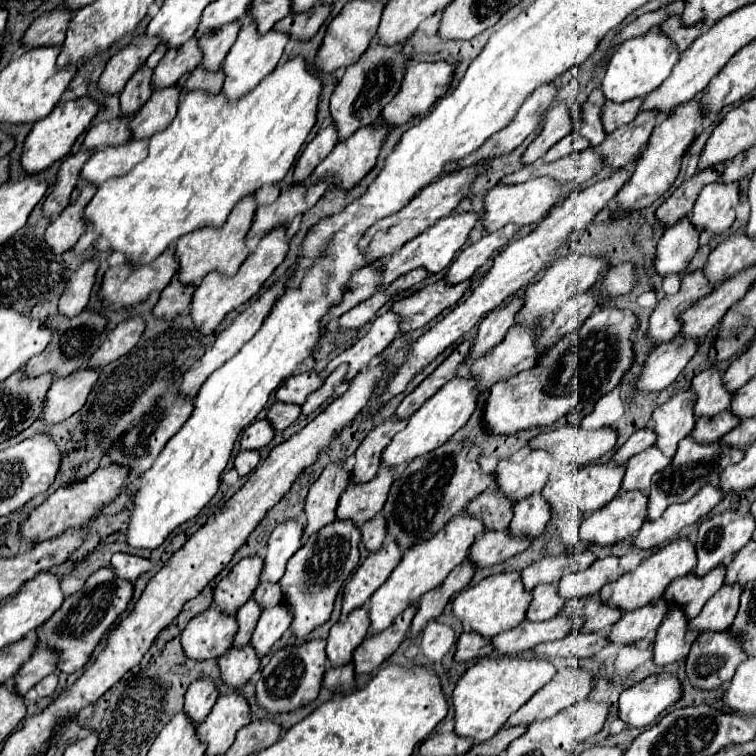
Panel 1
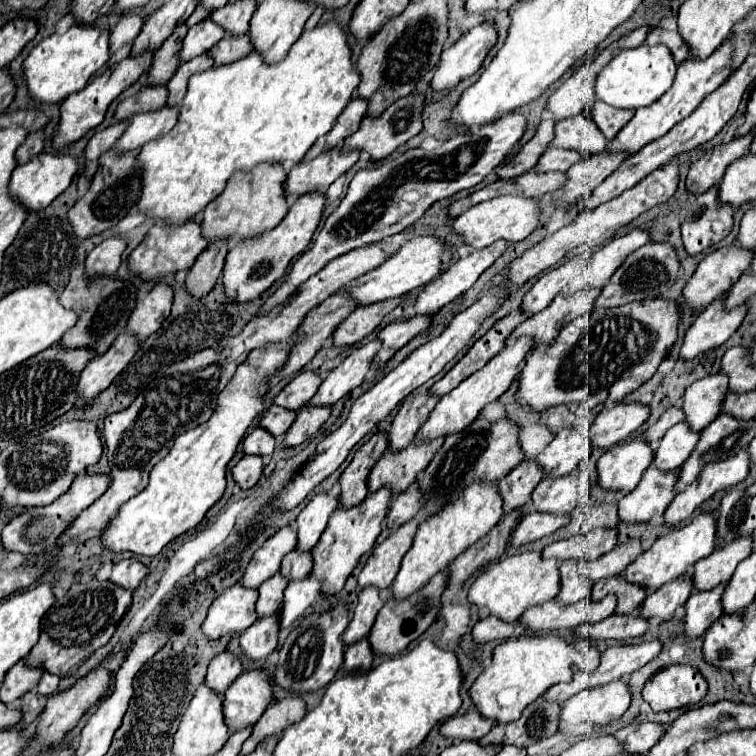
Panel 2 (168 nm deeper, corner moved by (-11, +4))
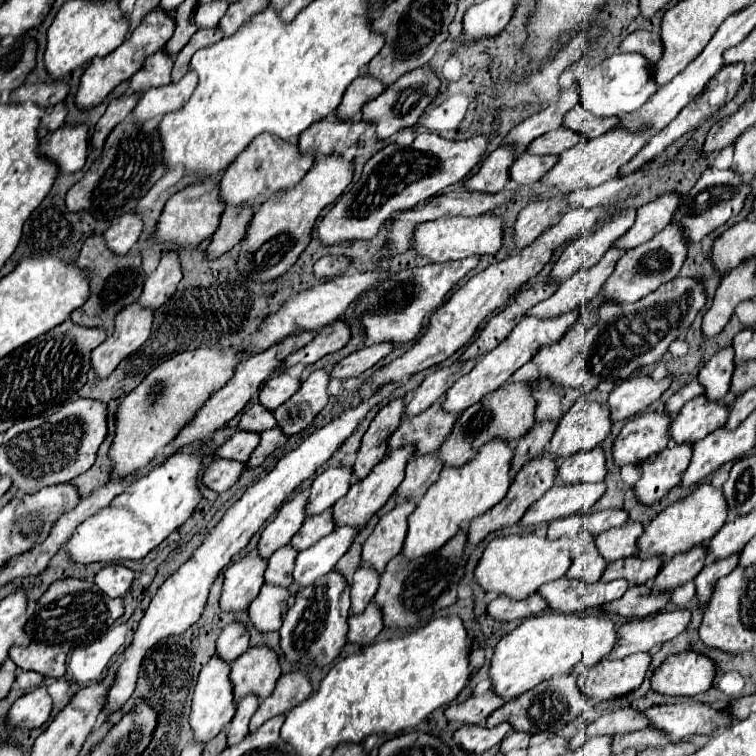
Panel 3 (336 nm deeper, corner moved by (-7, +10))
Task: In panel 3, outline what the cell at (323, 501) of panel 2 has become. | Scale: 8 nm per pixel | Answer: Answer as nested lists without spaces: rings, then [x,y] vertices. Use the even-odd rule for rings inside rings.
[[[327,467],[319,477],[315,477],[311,489],[309,489],[309,503],[307,503],[307,515],[317,515],[329,507],[335,505],[337,499],[341,499],[353,483],[353,469],[351,467]]]

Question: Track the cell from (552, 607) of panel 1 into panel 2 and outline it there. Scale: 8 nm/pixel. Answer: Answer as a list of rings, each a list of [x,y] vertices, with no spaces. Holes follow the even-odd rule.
[[[575,559],[561,563],[559,573],[561,573],[561,589],[559,595],[555,597],[557,603],[569,605],[591,595],[591,583],[579,571],[579,563]]]

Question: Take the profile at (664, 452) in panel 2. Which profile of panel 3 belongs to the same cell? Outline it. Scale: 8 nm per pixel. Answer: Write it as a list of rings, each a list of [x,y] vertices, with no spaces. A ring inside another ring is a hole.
[[[705,395],[693,397],[685,407],[675,415],[671,425],[671,437],[675,443],[695,443],[709,435],[711,431],[727,423],[727,405],[733,397],[719,401],[709,401]]]

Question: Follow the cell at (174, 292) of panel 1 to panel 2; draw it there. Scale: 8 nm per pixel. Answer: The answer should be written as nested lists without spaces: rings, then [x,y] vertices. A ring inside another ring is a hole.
[[[215,243],[211,247],[207,247],[197,261],[193,263],[193,267],[187,273],[185,279],[185,287],[191,295],[195,297],[203,297],[207,295],[213,285],[217,283],[221,269],[225,265],[225,255],[227,255],[227,243]]]

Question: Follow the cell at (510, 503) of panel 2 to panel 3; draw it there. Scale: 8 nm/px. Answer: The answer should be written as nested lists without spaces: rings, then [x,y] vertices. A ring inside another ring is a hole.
[[[557,421],[535,423],[529,429],[529,433],[517,441],[517,449],[515,449],[515,457],[513,457],[513,465],[511,465],[513,475],[523,467],[523,463],[527,463],[531,457],[545,451],[545,445],[551,441],[551,437],[555,433],[555,425],[557,425]]]

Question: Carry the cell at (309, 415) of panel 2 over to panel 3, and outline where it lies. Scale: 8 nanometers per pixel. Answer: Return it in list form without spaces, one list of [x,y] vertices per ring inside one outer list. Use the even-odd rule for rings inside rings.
[[[279,429],[263,431],[259,445],[255,447],[255,453],[251,453],[251,457],[249,457],[249,461],[245,463],[245,467],[247,467],[247,469],[253,469],[253,467],[261,465],[263,459],[265,459],[269,453],[273,453],[275,449],[279,449],[281,445],[285,445],[285,441],[287,441],[287,435],[283,435]]]

